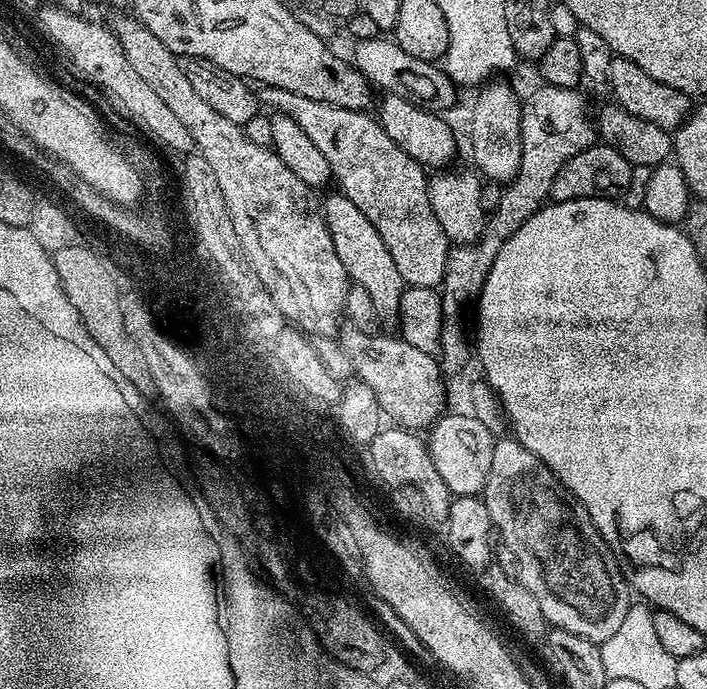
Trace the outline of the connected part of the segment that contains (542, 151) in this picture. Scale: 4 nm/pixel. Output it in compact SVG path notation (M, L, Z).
M549 84L539 87L522 100L522 162L518 166L518 174L503 189L498 208L487 213L479 238L472 244L453 247L446 258L442 299L444 315L449 321L463 314L463 304L471 305L479 297L490 274L490 266L494 266L494 258L498 258L498 250L502 250L502 246L506 246L506 242L518 234L520 227L536 213L537 207L549 199L558 170L562 170L572 156L582 154L597 143L596 125L590 112L588 116L588 104L584 101L583 91Z

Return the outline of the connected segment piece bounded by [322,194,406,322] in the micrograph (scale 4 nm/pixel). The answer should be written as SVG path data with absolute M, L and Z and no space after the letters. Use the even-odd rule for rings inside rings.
M343 194L336 196L323 197L322 211L324 213L324 225L330 230L330 238L334 242L334 250L338 258L342 258L342 266L346 266L346 274L352 284L362 286L366 294L370 294L371 300L374 301L374 310L380 315L381 321L395 321L400 314L400 298L406 287L402 274L398 274L398 266L394 266L394 258L390 258L390 250L386 250L386 242L382 242L382 234L374 230L374 222L350 202Z

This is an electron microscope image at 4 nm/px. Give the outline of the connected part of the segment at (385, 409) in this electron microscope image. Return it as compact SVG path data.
M351 326L341 327L338 339L355 372L355 379L374 392L383 415L399 427L426 430L426 422L436 424L445 415L442 364L436 356L417 350L399 335L384 336L380 332L362 334Z

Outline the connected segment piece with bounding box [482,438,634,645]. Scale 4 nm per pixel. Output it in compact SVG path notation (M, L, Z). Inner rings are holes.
M515 438L497 439L493 448L494 456L491 459L489 477L486 478L482 499L486 508L489 510L493 529L498 533L499 538L501 536L504 539L505 546L509 548L507 551L517 564L518 579L522 586L526 586L530 590L530 593L534 594L535 598L538 598L539 605L544 607L544 612L547 612L548 617L555 620L562 630L566 630L570 634L578 634L578 638L586 638L590 642L602 645L612 638L624 623L624 618L626 618L627 612L634 600L631 585L625 579L623 571L619 564L616 563L615 557L602 539L600 531L594 526L590 514L586 514L583 506L568 493L564 483L552 473L550 466L546 466L546 462L542 462L534 454L530 454L530 450L526 450L526 446L522 446Z

